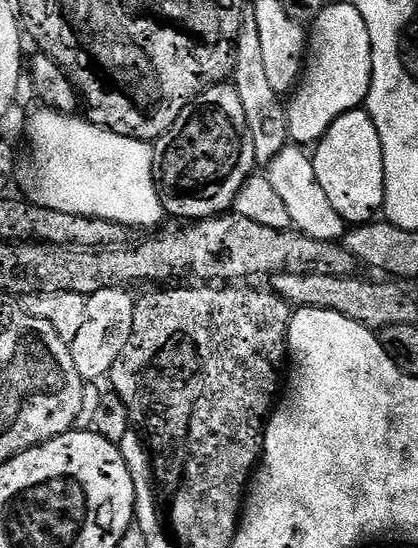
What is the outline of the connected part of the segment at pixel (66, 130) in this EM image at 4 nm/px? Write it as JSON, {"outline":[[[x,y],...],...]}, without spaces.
{"outline":[[[42,109],[27,123],[27,135],[31,138],[31,159],[35,162],[34,202],[61,213],[84,215],[87,218],[103,218],[105,221],[123,223],[130,229],[136,227],[158,228],[165,219],[163,202],[155,187],[157,151],[148,140],[121,137],[86,118],[74,119],[71,113],[54,109]]]}

